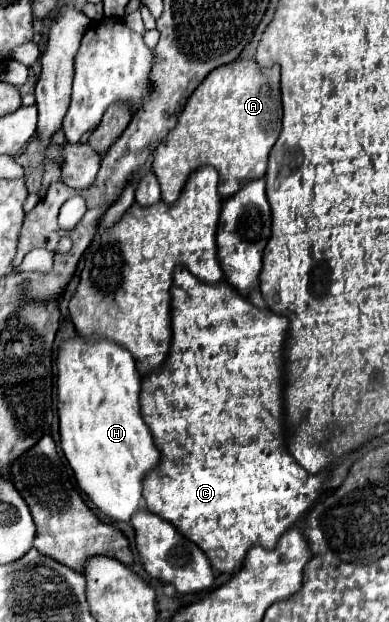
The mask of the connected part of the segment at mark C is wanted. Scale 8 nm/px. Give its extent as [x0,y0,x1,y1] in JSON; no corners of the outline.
[141,267,327,573]

